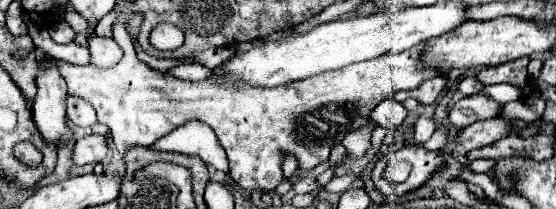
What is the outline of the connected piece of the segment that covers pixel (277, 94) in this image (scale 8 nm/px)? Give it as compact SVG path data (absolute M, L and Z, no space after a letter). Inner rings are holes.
M120 17L113 24L113 39L123 50L123 58L113 68L99 70L95 66L75 66L69 62L57 62L57 66L59 66L61 76L67 80L69 94L85 98L95 108L97 120L109 128L117 150L121 154L125 154L125 150L131 146L149 146L155 140L163 138L165 134L169 134L171 130L175 130L177 126L181 126L183 122L201 120L213 128L221 146L225 148L227 160L229 160L229 174L243 188L249 188L249 190L259 188L263 192L271 192L283 180L281 156L279 156L281 150L295 154L295 158L299 160L299 168L311 170L313 166L317 166L319 162L329 158L331 148L335 144L339 144L347 132L361 128L367 122L371 110L381 100L391 98L399 90L413 90L421 82L433 78L433 76L447 74L447 72L441 72L439 68L425 66L425 62L423 62L425 44L423 44L423 46L411 48L401 54L377 56L373 60L349 64L345 68L329 70L319 76L295 80L295 82L289 82L289 84L283 84L277 88L221 88L221 86L209 84L205 80L191 82L175 78L175 76L165 76L157 70L151 70L147 64L139 62L135 56L135 50L131 48L131 38L125 32L124 23ZM315 112L317 112L317 124L305 124L303 120Z

